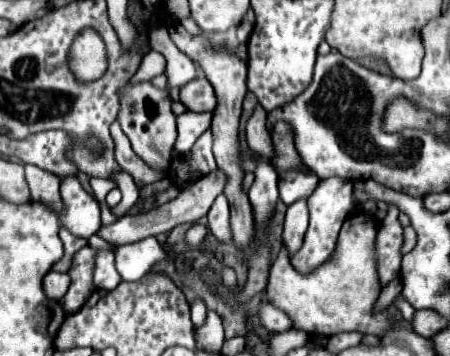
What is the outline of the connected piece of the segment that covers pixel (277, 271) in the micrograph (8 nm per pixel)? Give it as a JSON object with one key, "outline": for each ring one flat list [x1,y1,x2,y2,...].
{"outline":[[357,211,353,213,339,233,335,255,329,263,321,265,309,275,301,275,291,267,286,247,282,244,281,253,275,259,269,273,269,301,291,319,293,329,307,331,309,335,335,335,341,331,359,331,367,335,381,337,391,317,399,317,405,329,411,329,395,305,387,307,383,313,373,313,373,305,379,297,379,279,375,271,373,239,377,235,377,223,371,215]]}

